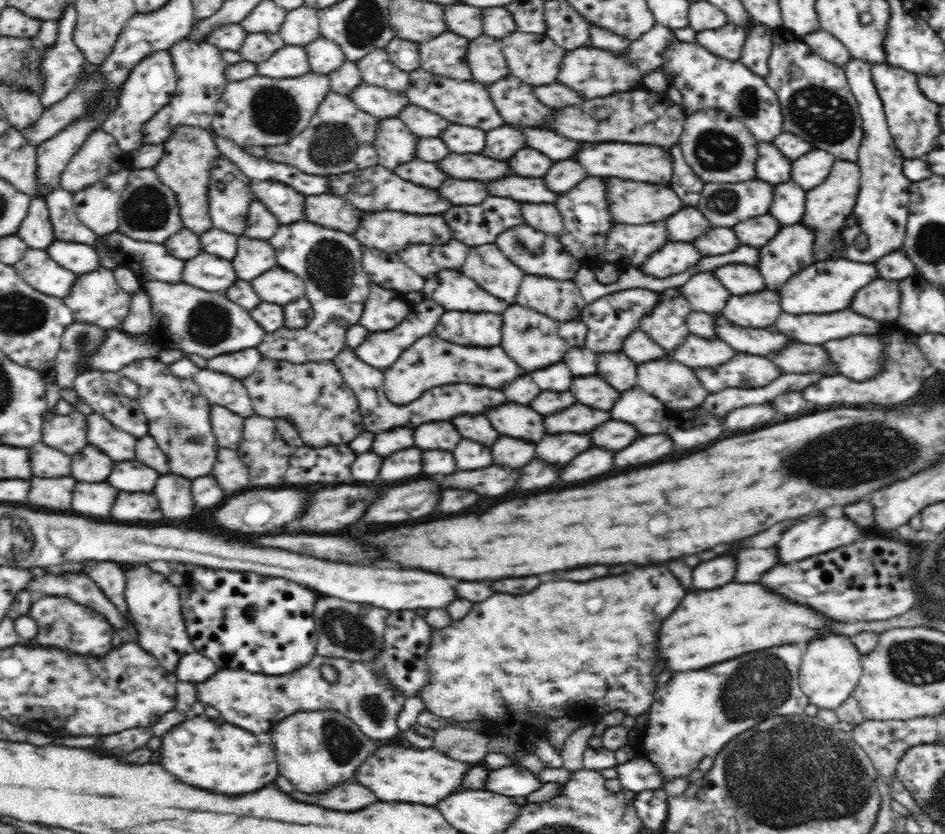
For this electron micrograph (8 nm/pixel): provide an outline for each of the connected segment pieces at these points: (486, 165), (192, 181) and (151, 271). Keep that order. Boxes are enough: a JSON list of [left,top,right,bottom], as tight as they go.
[[438,154,510,182],[155,125,224,236],[104,232,184,282]]

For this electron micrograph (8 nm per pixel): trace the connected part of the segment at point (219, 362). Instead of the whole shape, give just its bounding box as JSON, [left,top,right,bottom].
[208,348,262,379]

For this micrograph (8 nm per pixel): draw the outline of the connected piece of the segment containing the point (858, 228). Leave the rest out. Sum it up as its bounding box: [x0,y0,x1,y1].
[834,57,913,263]

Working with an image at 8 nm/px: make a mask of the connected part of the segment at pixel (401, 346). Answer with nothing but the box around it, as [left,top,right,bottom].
[355,299,444,371]

